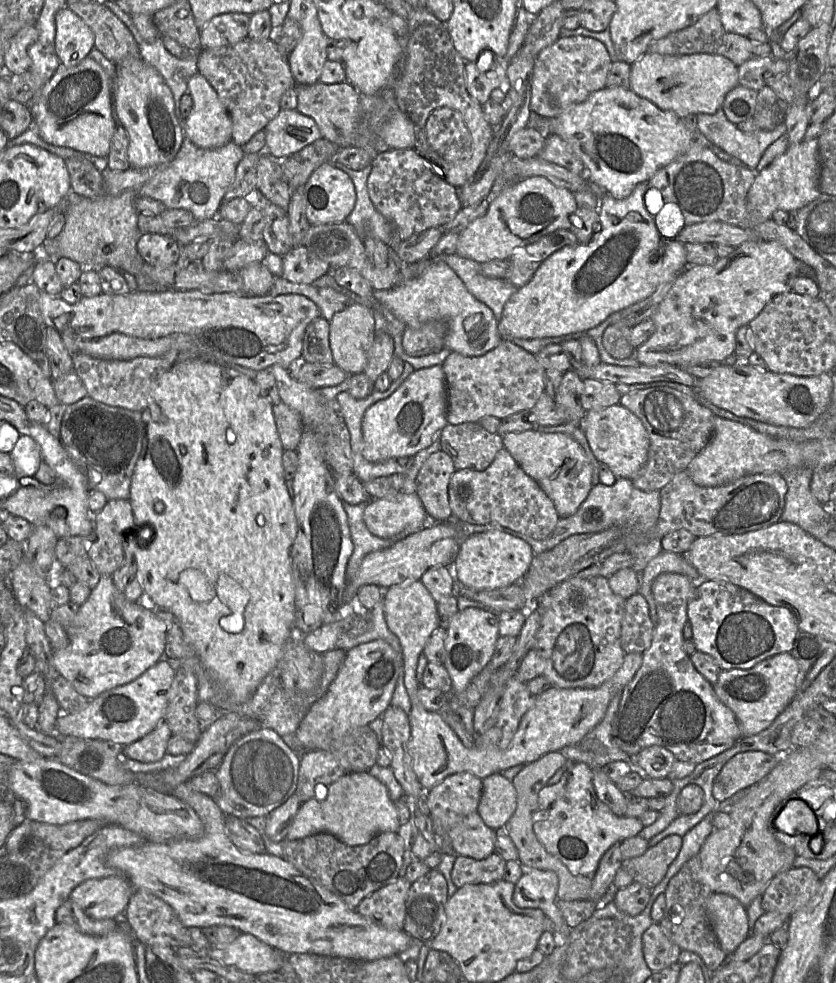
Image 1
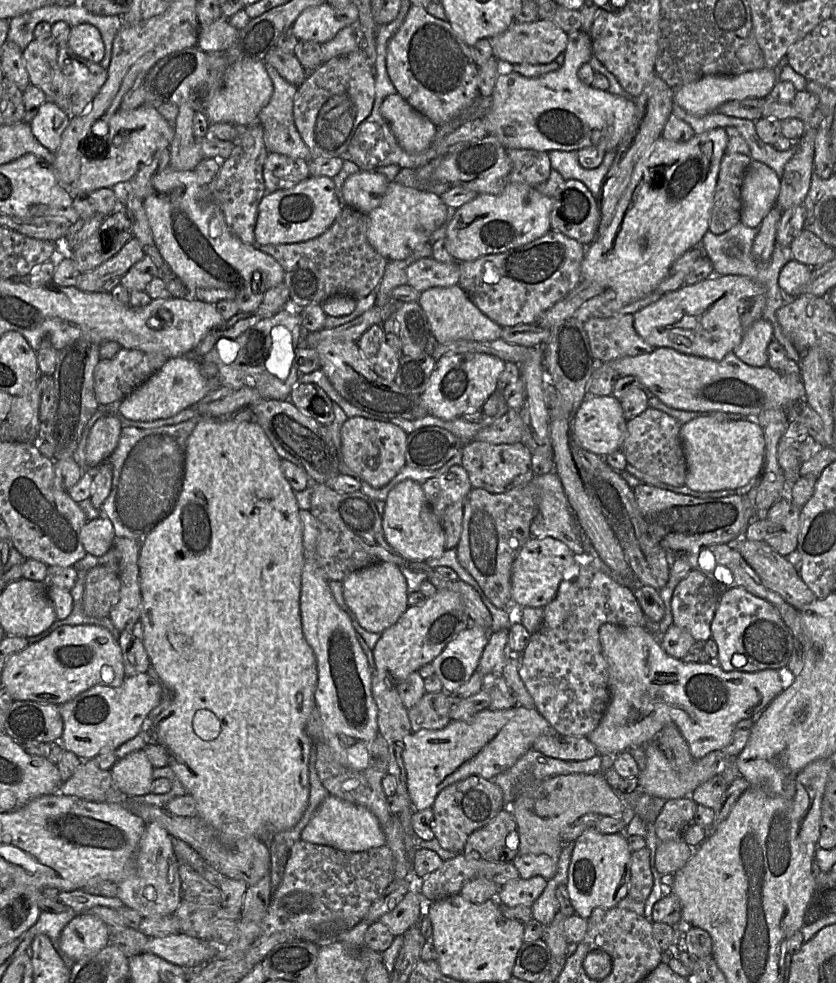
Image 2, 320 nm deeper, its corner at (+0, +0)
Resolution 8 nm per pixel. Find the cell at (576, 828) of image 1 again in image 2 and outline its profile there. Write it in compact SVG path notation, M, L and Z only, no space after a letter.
M595 827L585 830L575 841L568 870L567 889L575 915L587 919L596 908L613 908L628 895L631 857L627 838L620 833L603 834Z

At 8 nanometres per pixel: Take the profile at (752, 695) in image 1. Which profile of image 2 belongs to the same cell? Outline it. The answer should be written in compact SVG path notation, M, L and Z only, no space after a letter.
M603 624L599 630L603 655L608 665L609 703L598 726L586 737L600 755L617 755L633 747L645 746L656 739L667 724L677 726L685 738L692 757L700 759L710 752L723 750L732 740L734 729L742 720L758 719L765 707L784 689L780 669L766 669L748 673L724 671L716 662L685 662L668 655L660 645L659 637L644 626L620 627Z

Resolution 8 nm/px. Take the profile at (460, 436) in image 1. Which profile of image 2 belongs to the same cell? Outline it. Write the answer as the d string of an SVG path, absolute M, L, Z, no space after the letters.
M473 440L462 449L461 466L467 471L473 488L482 488L497 494L526 484L535 476L532 469L532 452L523 442L490 444Z

